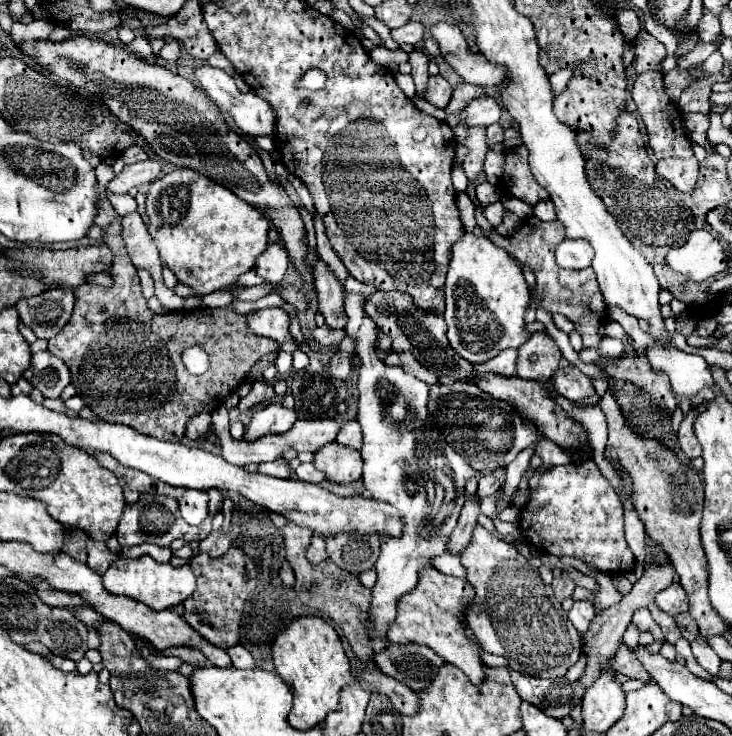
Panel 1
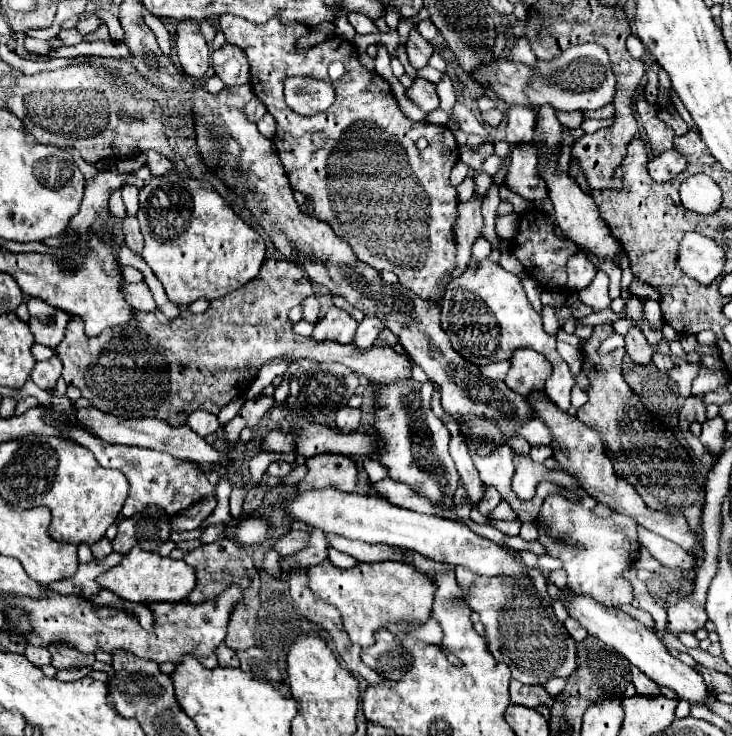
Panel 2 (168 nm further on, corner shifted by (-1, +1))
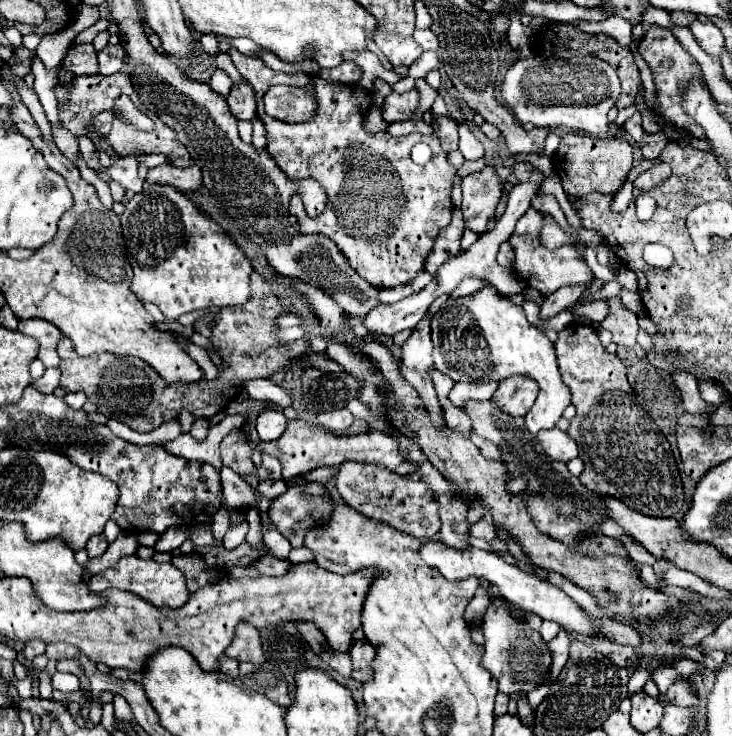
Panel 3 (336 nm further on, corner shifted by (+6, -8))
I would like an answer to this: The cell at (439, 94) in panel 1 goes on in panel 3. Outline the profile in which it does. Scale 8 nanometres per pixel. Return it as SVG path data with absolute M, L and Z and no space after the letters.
M412 88L406 94L396 94L392 92L386 100L384 100L384 118L388 122L402 122L402 120L410 120L412 114L416 114L418 110L418 90Z

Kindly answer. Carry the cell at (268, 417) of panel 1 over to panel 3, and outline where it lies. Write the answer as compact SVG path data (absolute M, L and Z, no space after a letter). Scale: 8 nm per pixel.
M268 410L264 414L258 416L258 434L260 434L260 440L262 442L270 442L270 440L276 440L280 438L280 434L286 430L286 416L282 412L274 412L274 410Z

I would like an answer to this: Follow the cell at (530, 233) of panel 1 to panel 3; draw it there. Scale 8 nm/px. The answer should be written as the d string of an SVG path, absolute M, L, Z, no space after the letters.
M524 214L518 224L516 224L516 230L512 232L510 236L510 244L512 244L512 250L514 250L514 272L530 286L530 288L536 288L540 294L544 296L550 296L554 290L558 290L560 286L566 286L566 284L578 284L578 282L588 282L592 280L592 272L590 268L582 262L582 278L580 276L580 260L578 260L578 254L568 248L568 246L562 246L558 250L546 250L544 246L540 246L540 222L536 218L536 214Z

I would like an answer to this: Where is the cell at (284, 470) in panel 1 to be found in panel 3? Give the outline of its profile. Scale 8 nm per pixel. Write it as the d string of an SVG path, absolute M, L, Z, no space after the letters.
M264 480L264 482L260 482L258 484L258 494L262 496L262 498L266 498L266 500L272 500L272 498L276 498L276 496L280 496L280 494L284 494L286 492L286 480Z

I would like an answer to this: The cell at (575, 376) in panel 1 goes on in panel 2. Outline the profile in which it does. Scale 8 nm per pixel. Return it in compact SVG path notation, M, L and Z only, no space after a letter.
M483 259L479 265L471 263L459 279L449 283L441 299L441 325L455 351L479 367L495 361L509 361L517 349L539 351L553 365L553 373L543 389L545 397L561 411L571 407L569 393L573 387L573 375L557 353L555 335L543 331L541 315L531 307L521 279L505 271L499 263L491 263L489 259Z

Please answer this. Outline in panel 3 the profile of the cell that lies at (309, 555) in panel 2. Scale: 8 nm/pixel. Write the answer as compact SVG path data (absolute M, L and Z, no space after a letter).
M262 554L260 556L260 560L254 564L258 570L260 570L260 574L264 574L264 576L284 576L284 574L288 574L288 570L292 568L292 562L286 558L286 560L282 560L282 558L274 558L272 554Z

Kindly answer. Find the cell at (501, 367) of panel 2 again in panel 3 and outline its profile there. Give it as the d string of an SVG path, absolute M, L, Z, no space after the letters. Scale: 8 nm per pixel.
M456 382L454 388L450 390L450 400L454 406L462 406L462 398L472 398L472 400L490 400L492 394L496 392L498 382Z

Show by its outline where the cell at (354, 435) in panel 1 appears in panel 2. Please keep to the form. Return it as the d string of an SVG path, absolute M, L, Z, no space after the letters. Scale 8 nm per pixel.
M341 407L335 417L335 423L337 423L339 431L343 431L343 433L355 431L359 421L361 421L361 409L351 409L351 407Z

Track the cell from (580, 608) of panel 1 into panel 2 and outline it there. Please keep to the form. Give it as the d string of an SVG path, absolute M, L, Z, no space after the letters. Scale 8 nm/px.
M569 617L569 619L567 619L563 625L565 625L567 633L569 633L569 635L571 635L575 641L583 641L583 639L587 637L587 631L585 631L585 629L583 629L583 627L581 627L581 625L575 621L575 619L571 619L571 617Z

